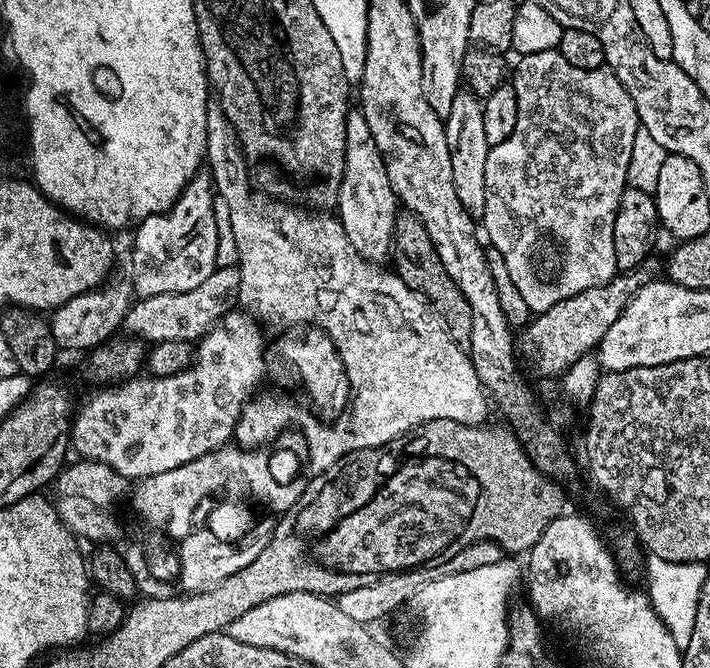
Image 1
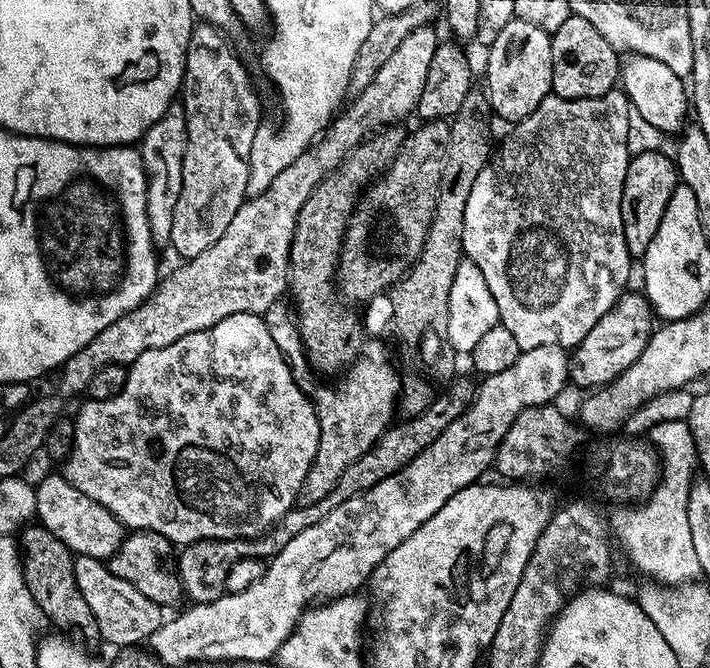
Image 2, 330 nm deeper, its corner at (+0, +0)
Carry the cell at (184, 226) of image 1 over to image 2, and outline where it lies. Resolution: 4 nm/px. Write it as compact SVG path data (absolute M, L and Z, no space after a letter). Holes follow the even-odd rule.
M197 23L190 34L186 50L184 83L182 85L182 107L186 114L186 158L182 158L182 194L178 194L178 206L174 206L174 226L170 230L170 248L180 258L191 258L202 254L230 226L230 218L238 214L248 196L248 159L250 146L260 128L260 96L252 85L252 76L238 53L232 49L227 35L214 26Z

